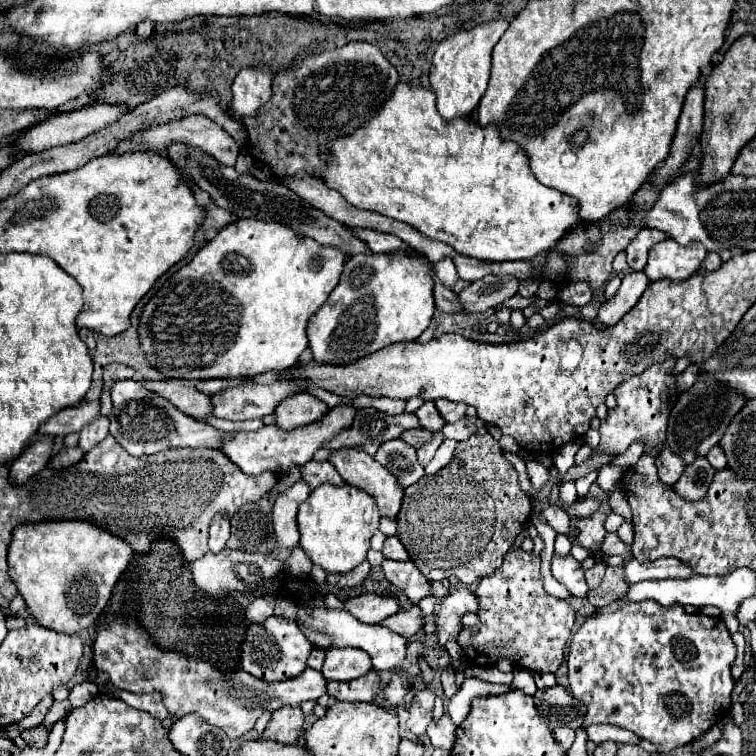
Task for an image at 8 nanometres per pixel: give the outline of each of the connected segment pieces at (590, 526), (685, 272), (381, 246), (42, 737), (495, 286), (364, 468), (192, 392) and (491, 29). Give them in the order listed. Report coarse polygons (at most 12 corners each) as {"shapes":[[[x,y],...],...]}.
{"shapes":[[[590,487],[590,495],[602,501],[600,509],[586,519],[572,519],[574,541],[596,555],[606,535],[604,519],[608,493]],[[666,239],[650,249],[650,281],[684,281],[698,271],[706,247]],[[350,227],[374,253],[404,249],[396,235]],[[44,725],[22,731],[22,739],[30,747],[48,743],[48,729]],[[486,275],[458,297],[466,313],[488,311],[518,291],[516,277]],[[360,447],[328,461],[346,483],[370,493],[384,517],[398,515],[404,491]],[[142,381],[180,411],[212,415],[210,397],[180,381]],[[506,19],[440,41],[430,67],[438,113],[468,117],[488,85]]]}

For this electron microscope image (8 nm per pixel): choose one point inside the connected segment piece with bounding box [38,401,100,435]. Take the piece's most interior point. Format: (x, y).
(72, 420)

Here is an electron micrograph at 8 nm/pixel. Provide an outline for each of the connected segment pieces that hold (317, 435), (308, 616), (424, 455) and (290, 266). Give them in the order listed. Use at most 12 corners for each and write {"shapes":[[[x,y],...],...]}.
{"shapes":[[[358,407],[326,423],[238,431],[220,451],[246,475],[286,473],[350,427]],[[298,607],[334,647],[358,647],[372,667],[400,669],[408,639],[358,623],[348,611]],[[440,431],[418,449],[418,461],[428,465],[444,441]],[[218,231],[144,307],[162,375],[286,371],[346,257]]]}

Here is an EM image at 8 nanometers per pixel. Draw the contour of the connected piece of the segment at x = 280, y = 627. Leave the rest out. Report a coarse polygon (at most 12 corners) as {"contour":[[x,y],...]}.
{"contour":[[296,621],[248,627],[240,667],[268,683],[300,675],[312,643]]}

